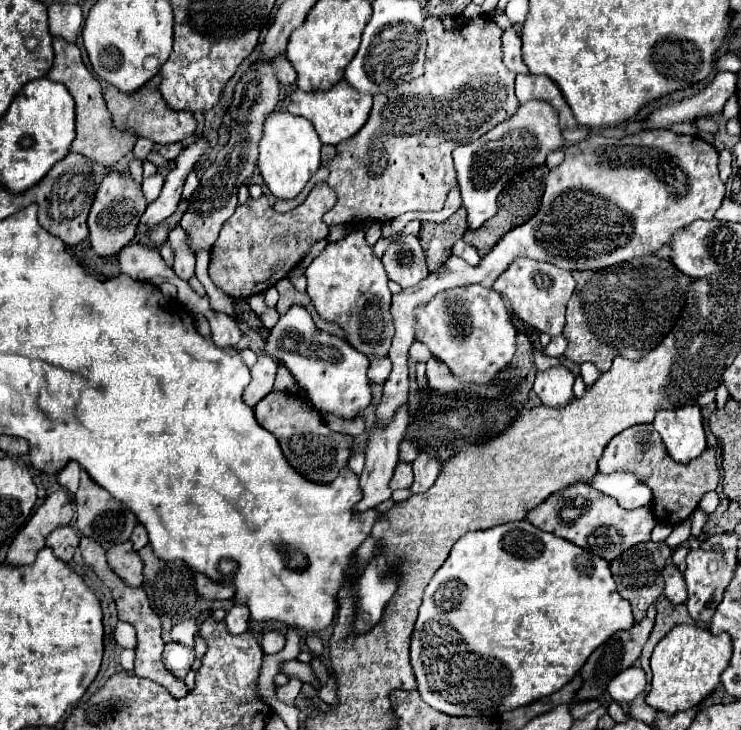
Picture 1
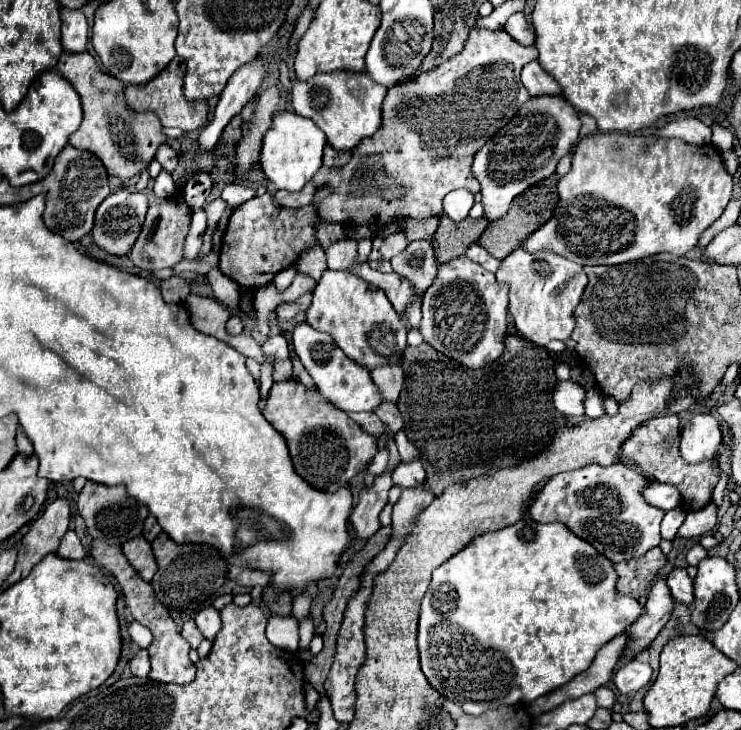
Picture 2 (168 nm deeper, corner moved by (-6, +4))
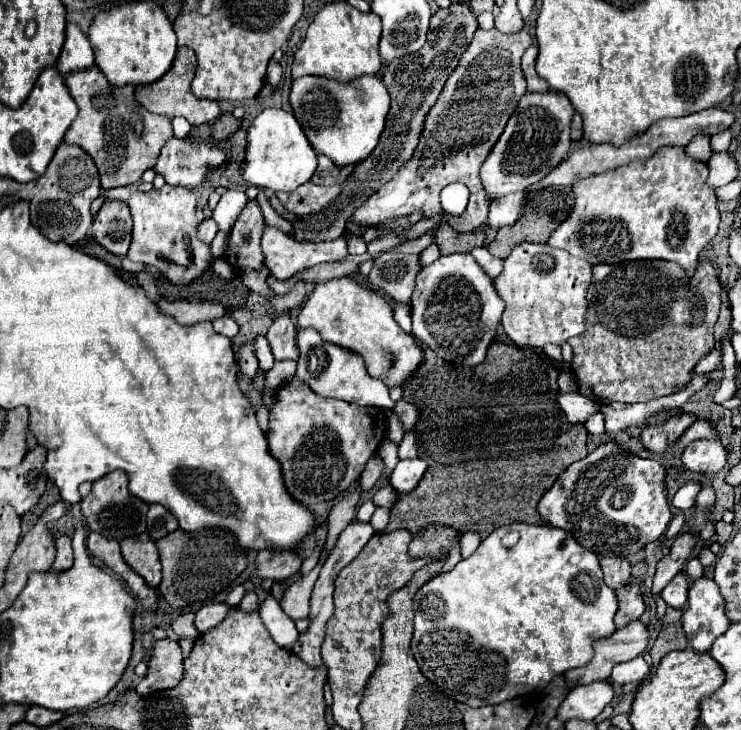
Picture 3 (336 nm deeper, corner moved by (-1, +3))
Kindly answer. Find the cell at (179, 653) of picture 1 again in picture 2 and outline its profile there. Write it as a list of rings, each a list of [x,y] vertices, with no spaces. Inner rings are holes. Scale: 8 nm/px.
[[[190,619],[190,621],[186,621],[184,625],[182,625],[182,637],[196,649],[200,643],[202,643],[202,633],[198,631],[198,627],[196,627],[196,623]]]

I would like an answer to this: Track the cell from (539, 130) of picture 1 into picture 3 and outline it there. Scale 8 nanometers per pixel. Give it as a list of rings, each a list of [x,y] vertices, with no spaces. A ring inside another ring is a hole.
[[[527,92],[481,166],[481,182],[487,198],[497,200],[513,192],[525,192],[539,184],[561,160],[565,160],[571,148],[573,114],[575,110],[565,94]]]

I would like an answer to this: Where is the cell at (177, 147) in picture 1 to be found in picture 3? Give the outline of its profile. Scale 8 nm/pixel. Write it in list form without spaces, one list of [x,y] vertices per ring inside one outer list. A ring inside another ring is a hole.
[[[173,138],[161,148],[155,172],[163,174],[167,184],[195,188],[201,186],[207,172],[219,166],[225,158],[227,154],[209,142],[199,142],[197,148],[193,142]]]

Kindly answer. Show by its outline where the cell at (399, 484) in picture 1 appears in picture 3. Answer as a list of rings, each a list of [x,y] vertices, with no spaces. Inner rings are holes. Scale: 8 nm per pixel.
[[[421,458],[399,460],[399,464],[395,466],[395,470],[391,472],[389,484],[395,488],[395,492],[407,494],[407,492],[411,492],[419,484],[419,480],[423,478],[425,470],[427,470],[427,464]]]

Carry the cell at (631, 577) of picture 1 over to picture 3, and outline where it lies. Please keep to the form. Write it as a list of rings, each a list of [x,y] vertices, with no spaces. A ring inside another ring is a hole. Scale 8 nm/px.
[[[603,558],[601,568],[605,574],[605,584],[613,590],[623,588],[633,576],[633,568],[627,558]]]

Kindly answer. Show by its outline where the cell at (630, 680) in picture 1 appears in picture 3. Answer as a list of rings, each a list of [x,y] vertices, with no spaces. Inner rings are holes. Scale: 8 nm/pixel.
[[[637,656],[633,660],[617,664],[613,668],[613,672],[611,672],[611,680],[615,684],[619,684],[619,686],[629,684],[629,682],[631,684],[639,684],[647,676],[647,672],[649,672],[649,664],[641,656]]]

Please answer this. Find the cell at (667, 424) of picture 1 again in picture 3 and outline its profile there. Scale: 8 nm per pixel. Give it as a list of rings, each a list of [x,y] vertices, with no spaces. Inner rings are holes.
[[[695,440],[683,450],[683,464],[701,474],[717,472],[725,466],[725,446],[719,440]]]

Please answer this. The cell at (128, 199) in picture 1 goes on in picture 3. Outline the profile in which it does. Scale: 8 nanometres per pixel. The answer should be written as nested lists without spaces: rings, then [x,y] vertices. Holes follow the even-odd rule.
[[[111,200],[101,206],[93,218],[93,238],[111,254],[125,256],[131,244],[133,220],[127,204]]]

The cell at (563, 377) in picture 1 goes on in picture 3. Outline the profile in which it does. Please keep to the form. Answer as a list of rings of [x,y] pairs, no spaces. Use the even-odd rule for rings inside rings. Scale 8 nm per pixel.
[[[567,392],[567,394],[559,394],[557,396],[557,404],[561,406],[561,410],[565,412],[567,420],[577,424],[577,422],[585,422],[589,414],[599,410],[599,404],[595,404],[591,398],[579,394],[579,392]]]

